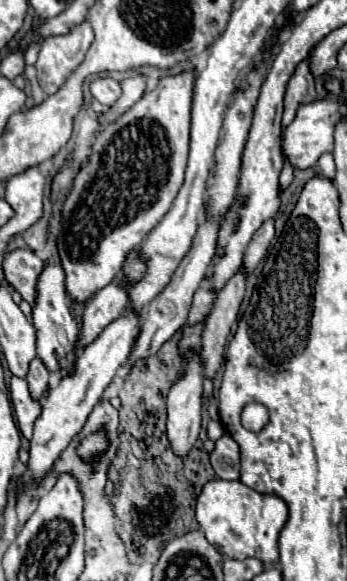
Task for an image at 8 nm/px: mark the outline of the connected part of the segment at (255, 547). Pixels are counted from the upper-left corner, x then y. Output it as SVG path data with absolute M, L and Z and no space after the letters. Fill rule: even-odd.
M210 480L196 500L196 520L206 540L228 558L254 556L264 564L278 560L278 534L288 518L288 506L274 494L260 494L240 480Z

